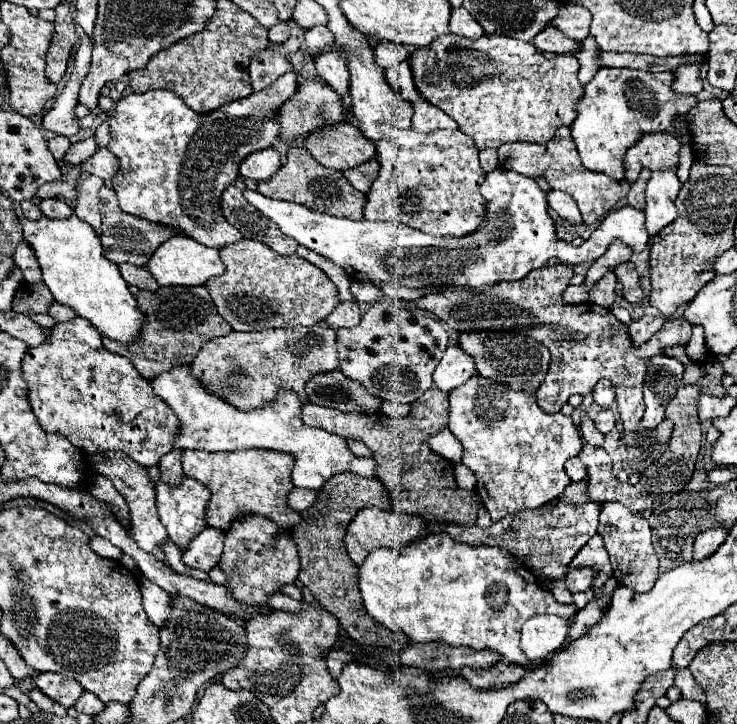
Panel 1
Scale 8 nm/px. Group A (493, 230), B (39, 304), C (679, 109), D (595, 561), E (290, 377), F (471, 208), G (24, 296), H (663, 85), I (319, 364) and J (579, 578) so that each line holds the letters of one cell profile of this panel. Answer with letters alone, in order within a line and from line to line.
A
B G
C H
D
E I
F
J

